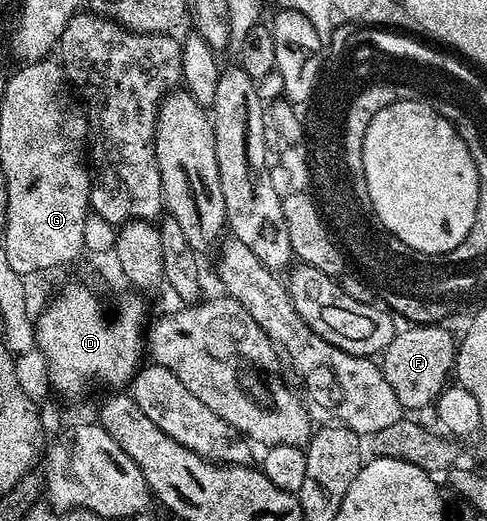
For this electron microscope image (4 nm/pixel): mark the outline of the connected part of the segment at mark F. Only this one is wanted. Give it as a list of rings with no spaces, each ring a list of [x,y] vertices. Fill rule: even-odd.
[[[409,326],[406,332],[398,331],[385,348],[379,363],[381,372],[399,398],[405,410],[427,409],[450,383],[455,372],[458,341],[453,340],[449,328],[442,326],[438,332],[425,332],[420,326]]]

